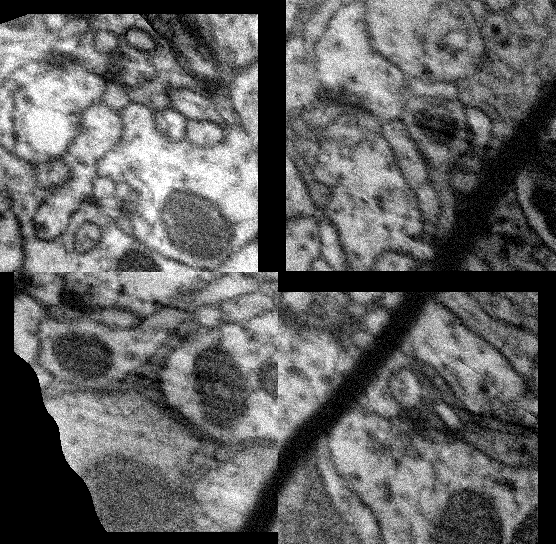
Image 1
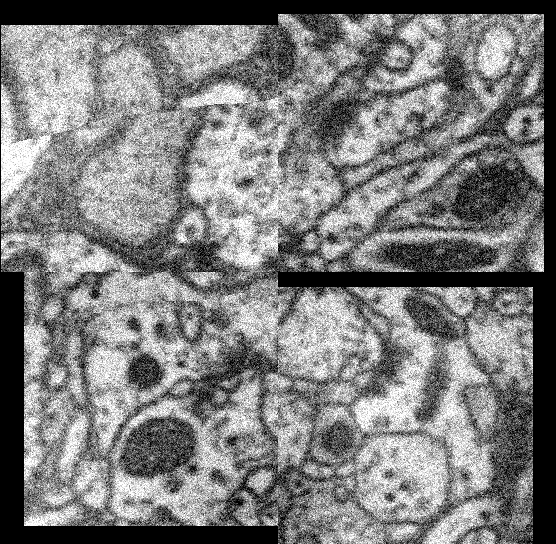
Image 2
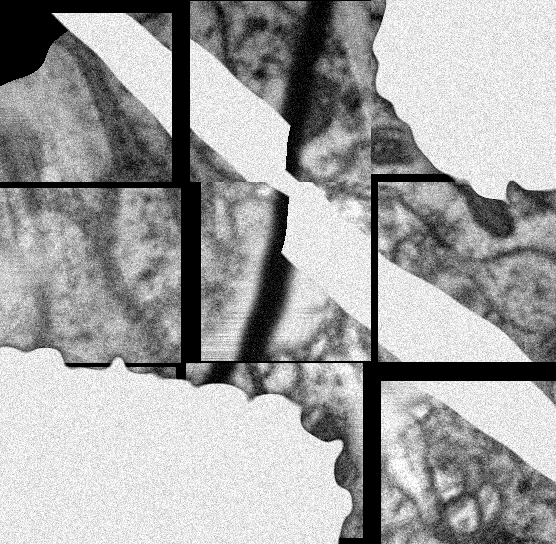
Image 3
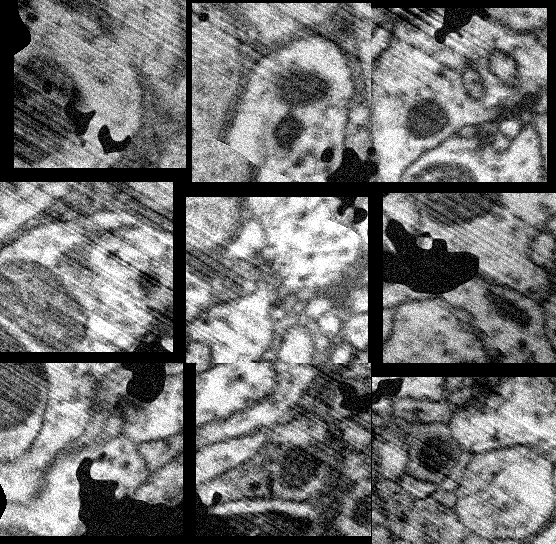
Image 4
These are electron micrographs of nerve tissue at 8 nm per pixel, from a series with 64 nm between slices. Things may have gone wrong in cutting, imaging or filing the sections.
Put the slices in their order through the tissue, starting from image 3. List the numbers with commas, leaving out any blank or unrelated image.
3, 2, 4, 1

